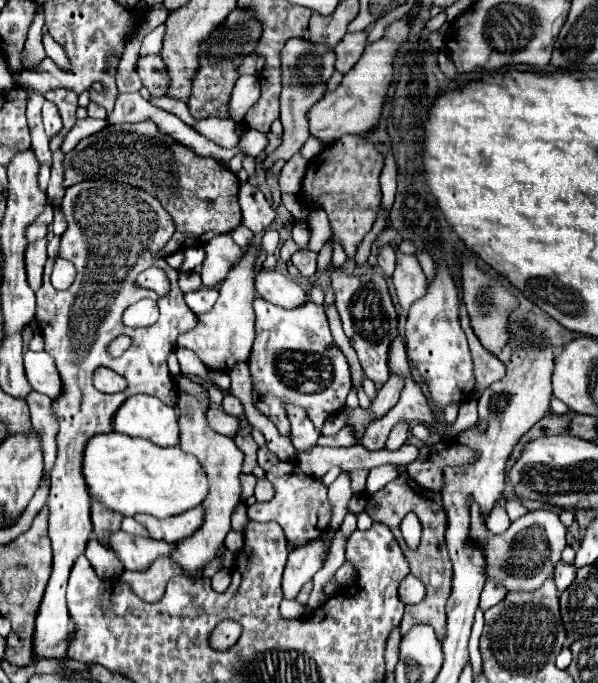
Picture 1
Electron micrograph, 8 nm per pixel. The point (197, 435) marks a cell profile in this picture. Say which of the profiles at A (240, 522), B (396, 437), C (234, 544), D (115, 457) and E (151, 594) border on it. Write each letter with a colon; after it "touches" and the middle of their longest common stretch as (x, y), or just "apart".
A: touches (231, 516)
B: apart
C: touches (225, 538)
D: touches (201, 467)
E: touches (179, 564)

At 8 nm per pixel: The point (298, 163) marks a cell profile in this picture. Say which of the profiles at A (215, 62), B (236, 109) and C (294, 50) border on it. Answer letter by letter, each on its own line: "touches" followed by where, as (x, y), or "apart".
A: apart
B: apart
C: touches (293, 154)

